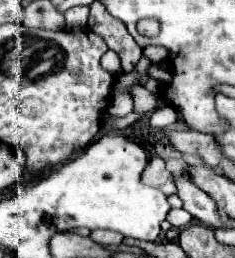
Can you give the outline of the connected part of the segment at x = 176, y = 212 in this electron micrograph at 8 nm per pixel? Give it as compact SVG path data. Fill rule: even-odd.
M171 209L169 215L167 215L167 221L169 221L173 227L183 229L183 227L187 227L187 225L193 221L193 217L191 217L187 211L183 211L183 209Z

